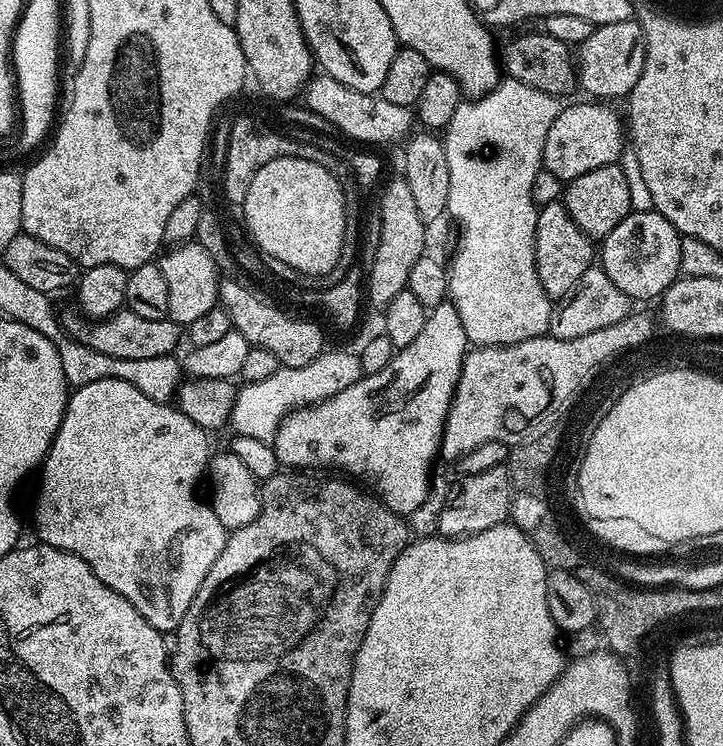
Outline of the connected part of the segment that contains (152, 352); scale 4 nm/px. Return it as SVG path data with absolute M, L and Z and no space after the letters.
M127 306L114 314L110 314L105 320L95 321L89 332L89 321L83 315L75 315L63 317L62 323L65 332L72 339L83 344L89 344L94 350L98 350L102 354L110 354L112 358L162 358L163 356L171 356L177 351L175 348L179 346L180 338L182 342L181 325L170 319L142 318L131 312Z

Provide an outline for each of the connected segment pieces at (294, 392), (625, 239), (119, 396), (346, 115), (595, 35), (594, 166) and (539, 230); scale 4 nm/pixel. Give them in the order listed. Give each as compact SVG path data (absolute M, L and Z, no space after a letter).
M321 352L314 362L307 366L281 367L270 378L262 378L258 382L247 382L237 391L230 428L237 436L271 441L276 435L278 426L291 412L298 408L306 408L309 404L320 404L329 400L334 394L346 390L346 386L354 386L360 380L360 357L352 352Z
M636 210L622 218L622 222L610 230L598 248L599 267L632 302L663 296L665 290L681 275L680 232L661 212L647 211Z
M102 378L98 382L90 382L75 389L69 395L56 437L52 440L48 455L38 472L40 489L36 492L36 509L32 512L32 520L36 523L37 534L40 535L37 536L39 543L49 544L82 558L88 563L90 570L94 570L94 574L98 574L98 578L102 578L102 582L110 586L110 590L122 594L122 598L126 598L126 602L130 602L134 610L138 610L138 614L142 614L142 618L146 618L146 622L150 622L150 626L154 626L162 634L175 633L186 610L190 610L190 602L194 602L194 594L198 594L198 586L202 586L206 574L210 572L210 566L214 566L218 554L222 554L222 546L226 546L230 535L229 529L224 528L222 522L218 522L211 503L204 501L203 504L196 497L196 487L200 480L202 484L202 477L210 459L208 440L209 433L202 426L198 426L198 422L190 422L190 418L186 418L186 414L182 414L171 403L163 404L154 402L154 398L146 398L146 394L142 394L138 386L130 386L130 382L122 382L118 378Z
M316 74L304 85L302 101L316 116L321 116L328 124L333 124L344 136L352 140L361 140L361 145L388 144L391 140L403 141L409 135L408 127L414 124L411 111L402 106L394 106L394 102L386 102L379 94L359 92L342 86L334 78Z
M639 19L619 20L593 27L590 38L578 46L574 56L576 79L579 87L589 92L589 97L612 102L615 96L627 98L634 90L634 82L642 74L646 58L644 31L640 29Z
M604 102L588 103L592 104L561 107L546 134L540 162L544 170L560 181L567 182L582 174L590 174L590 170L598 170L598 166L615 164L621 159L619 156L624 144L626 148L626 124L621 113L619 116Z
M563 202L543 205L536 213L536 237L534 238L534 262L538 270L538 282L549 298L563 298L576 289L576 284L594 264L593 241L570 218Z

